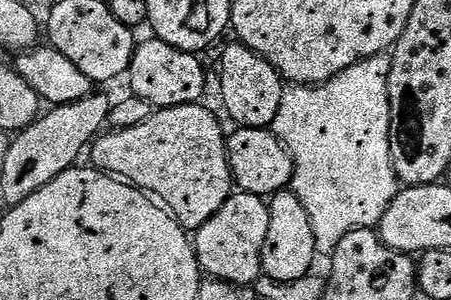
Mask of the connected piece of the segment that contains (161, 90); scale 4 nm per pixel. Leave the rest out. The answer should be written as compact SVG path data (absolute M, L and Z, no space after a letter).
M149 37L148 40L141 42L136 48L132 63L128 66L126 80L132 88L131 94L142 97L150 101L154 109L163 109L165 107L177 107L187 103L199 103L205 97L204 90L208 87L208 75L204 72L204 67L200 64L201 56L190 51L180 51L174 45L155 37Z

